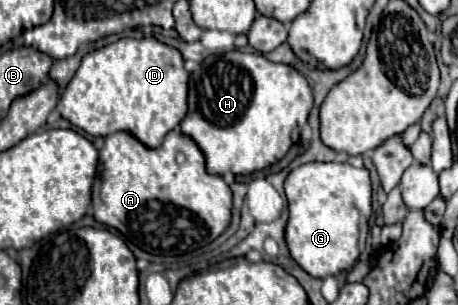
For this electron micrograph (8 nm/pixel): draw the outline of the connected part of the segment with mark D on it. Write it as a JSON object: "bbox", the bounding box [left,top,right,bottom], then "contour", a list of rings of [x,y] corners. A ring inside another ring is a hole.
{"bbox":[58,38,188,148],"contour":[[[122,38],[118,42],[112,42],[112,44],[106,44],[104,48],[98,48],[90,54],[84,56],[80,68],[76,70],[74,78],[68,82],[68,90],[64,90],[62,98],[58,100],[58,112],[62,114],[62,118],[66,118],[72,126],[76,128],[82,128],[84,132],[92,134],[92,136],[110,136],[114,132],[128,132],[130,136],[134,136],[138,142],[142,142],[146,148],[158,148],[164,140],[164,136],[172,130],[178,128],[178,124],[184,120],[186,116],[186,96],[188,96],[188,72],[184,70],[184,60],[182,60],[182,54],[176,50],[176,48],[170,48],[154,38],[142,38],[142,40],[136,40],[136,38]]]}

